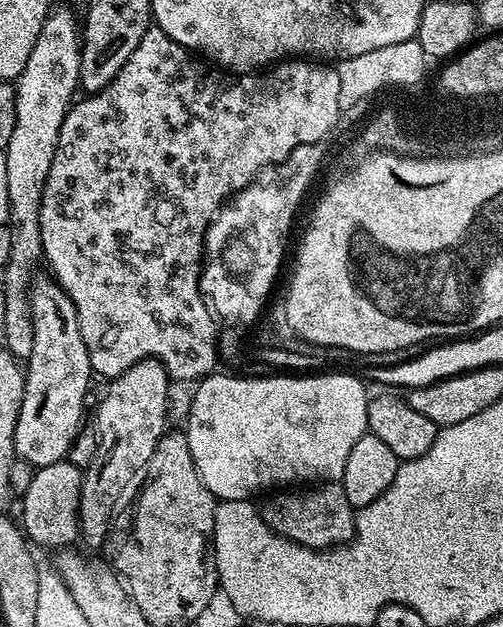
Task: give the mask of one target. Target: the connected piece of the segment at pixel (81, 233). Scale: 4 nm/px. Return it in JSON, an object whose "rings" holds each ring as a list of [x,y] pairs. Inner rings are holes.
{"rings":[[[152,25],[144,37],[140,37],[140,45],[132,49],[132,57],[124,61],[124,69],[120,69],[118,76],[103,91],[87,94],[82,97],[86,99],[79,98],[71,106],[60,125],[52,169],[48,171],[46,185],[42,190],[40,233],[45,266],[50,266],[49,274],[54,282],[62,288],[72,305],[76,305],[80,337],[84,337],[90,370],[95,376],[103,375],[104,380],[111,381],[137,362],[158,359],[171,380],[201,381],[217,368],[214,366],[219,366],[220,332],[214,322],[214,312],[204,301],[198,287],[198,243],[202,243],[202,227],[206,227],[210,211],[218,207],[218,199],[222,199],[230,187],[240,187],[246,183],[246,159],[282,159],[282,155],[286,155],[295,143],[317,139],[327,131],[330,124],[338,127],[342,110],[339,94],[340,79],[335,68],[325,62],[294,57],[257,73],[231,73],[203,61],[195,52],[187,51],[172,41],[172,37],[168,37],[168,33],[161,31],[157,25]]]}

